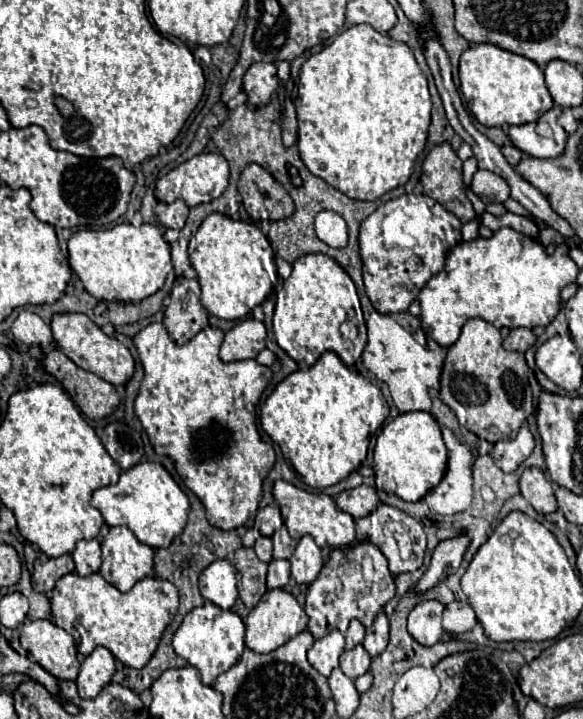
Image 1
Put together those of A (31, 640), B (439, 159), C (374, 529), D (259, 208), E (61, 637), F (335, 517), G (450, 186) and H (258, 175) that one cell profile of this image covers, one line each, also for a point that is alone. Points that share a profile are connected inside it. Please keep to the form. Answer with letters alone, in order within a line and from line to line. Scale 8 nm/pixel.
A E
B G
C
D H
F

